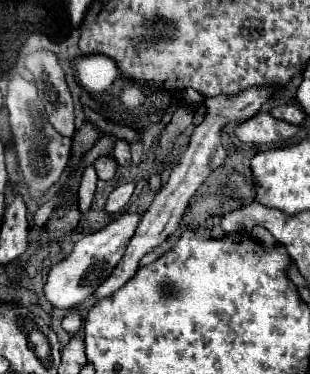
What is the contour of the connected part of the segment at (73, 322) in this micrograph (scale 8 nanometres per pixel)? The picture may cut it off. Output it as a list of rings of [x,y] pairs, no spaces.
[[[70,311],[62,317],[62,329],[70,335],[78,335],[82,329],[82,315],[78,311]]]

